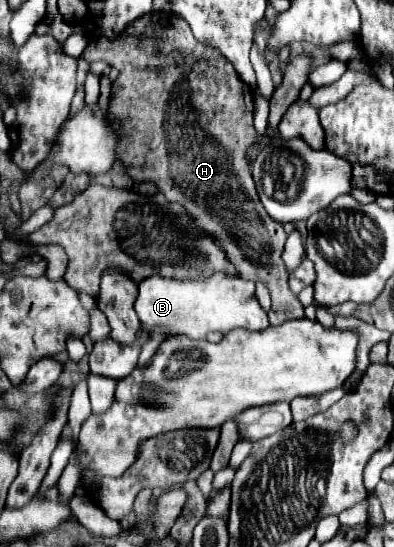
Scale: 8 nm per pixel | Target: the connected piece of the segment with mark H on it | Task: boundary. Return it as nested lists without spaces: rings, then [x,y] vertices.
[[[154,16],[150,28],[146,18],[138,22],[146,22],[146,34],[140,34],[134,26],[128,26],[116,40],[94,38],[90,52],[86,52],[90,54],[86,56],[88,62],[104,60],[118,70],[118,78],[112,82],[108,106],[112,118],[108,118],[108,122],[114,122],[114,128],[118,128],[118,124],[124,124],[126,128],[124,132],[128,138],[118,144],[122,150],[120,162],[124,164],[126,174],[132,180],[154,182],[158,192],[162,192],[170,202],[182,204],[186,212],[200,224],[200,228],[212,236],[214,244],[226,252],[226,258],[240,276],[248,280],[266,280],[272,296],[272,308],[268,312],[272,326],[304,318],[302,304],[296,296],[292,296],[288,288],[288,274],[282,262],[286,244],[284,226],[264,212],[254,180],[250,176],[248,150],[258,138],[252,126],[254,92],[244,92],[244,82],[228,60],[222,60],[220,64],[216,64],[216,60],[208,60],[208,46],[194,40],[186,28],[176,32],[174,22],[164,26],[158,24]]]

